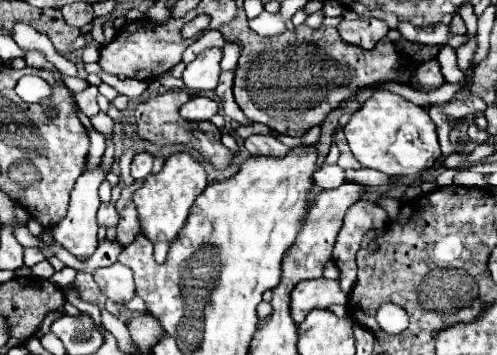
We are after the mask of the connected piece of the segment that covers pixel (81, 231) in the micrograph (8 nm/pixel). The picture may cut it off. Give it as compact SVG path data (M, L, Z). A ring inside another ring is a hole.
M92 169L92 171L84 171L82 177L78 177L72 193L70 193L70 207L68 207L68 215L60 221L60 225L56 225L54 231L54 239L72 255L76 257L90 257L96 247L98 247L98 239L96 239L96 231L98 231L98 223L96 223L96 211L100 207L100 197L98 197L98 187L104 181L104 173L100 169Z

